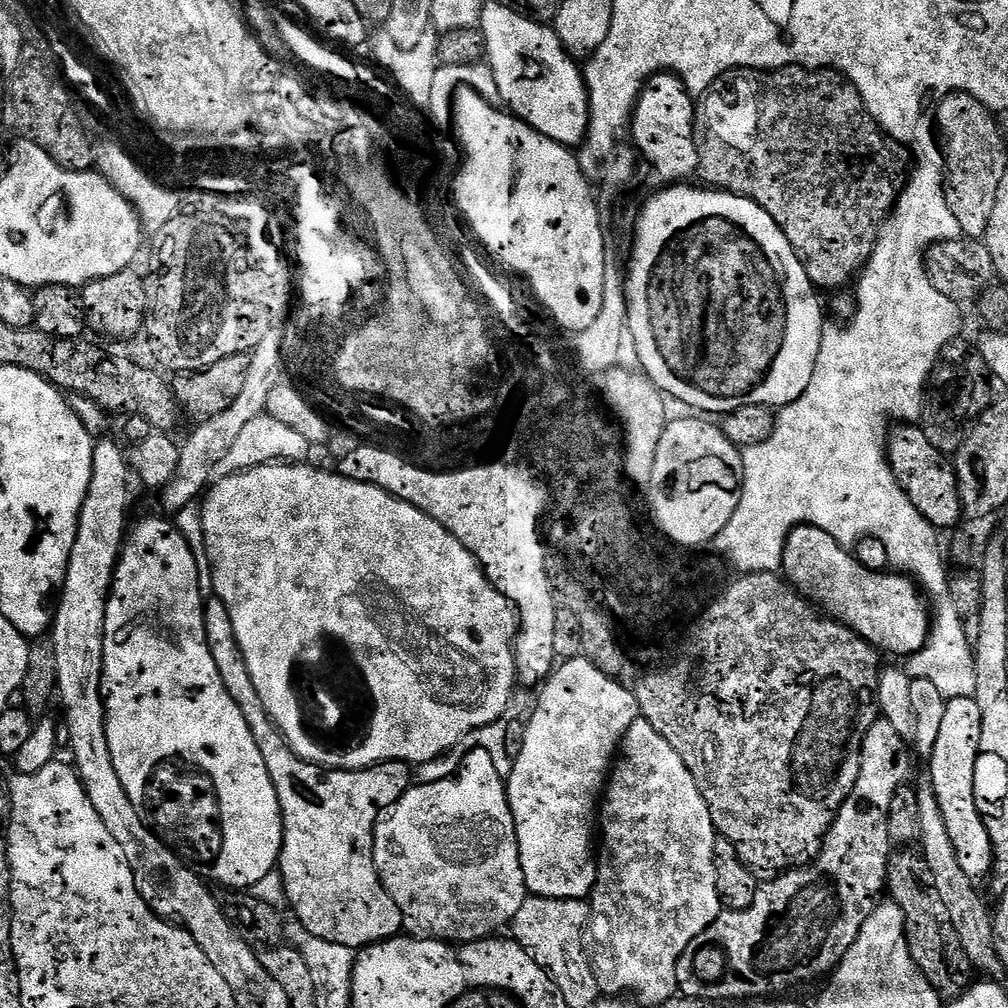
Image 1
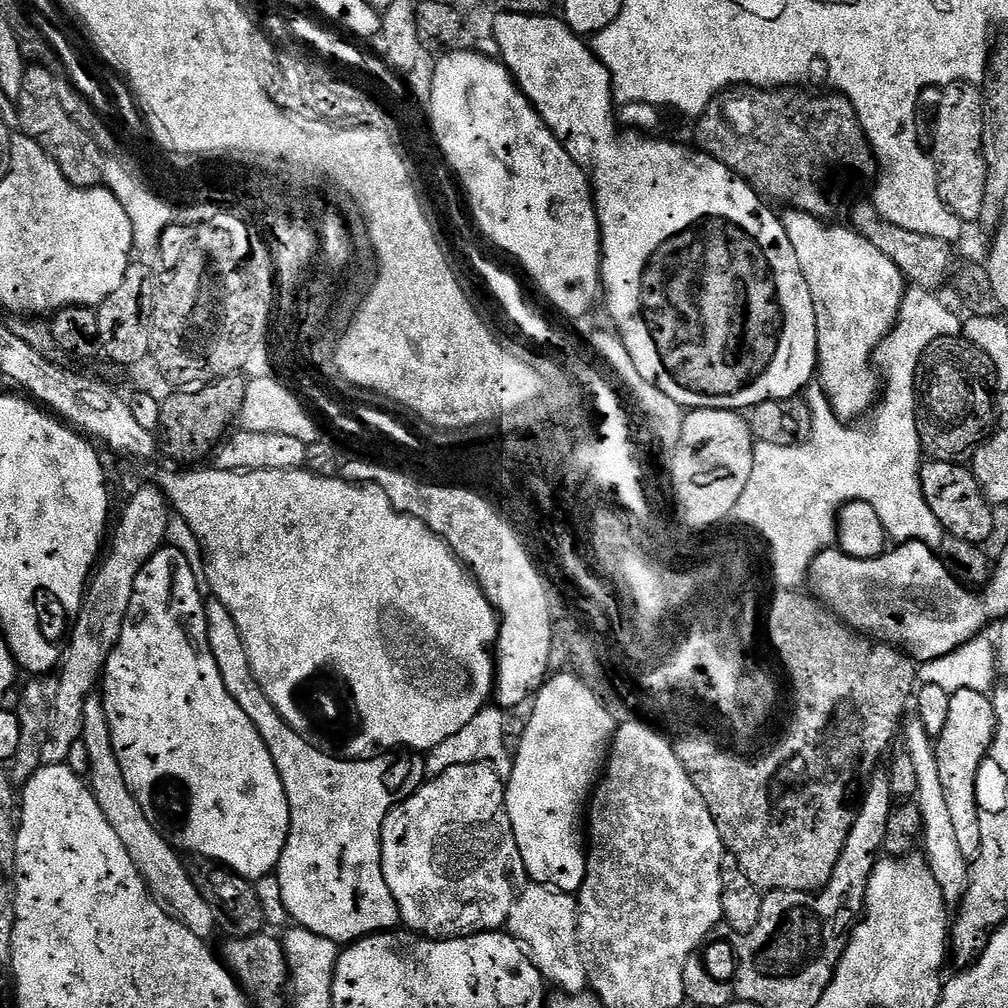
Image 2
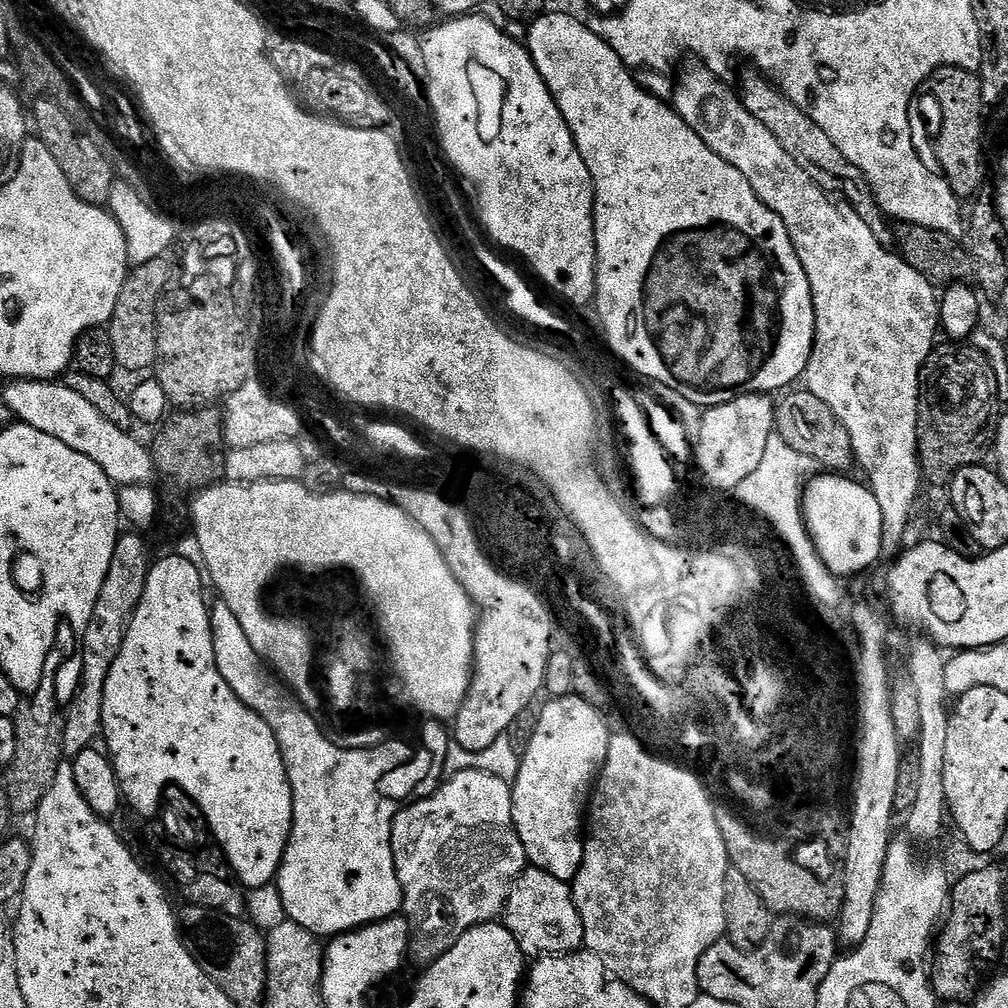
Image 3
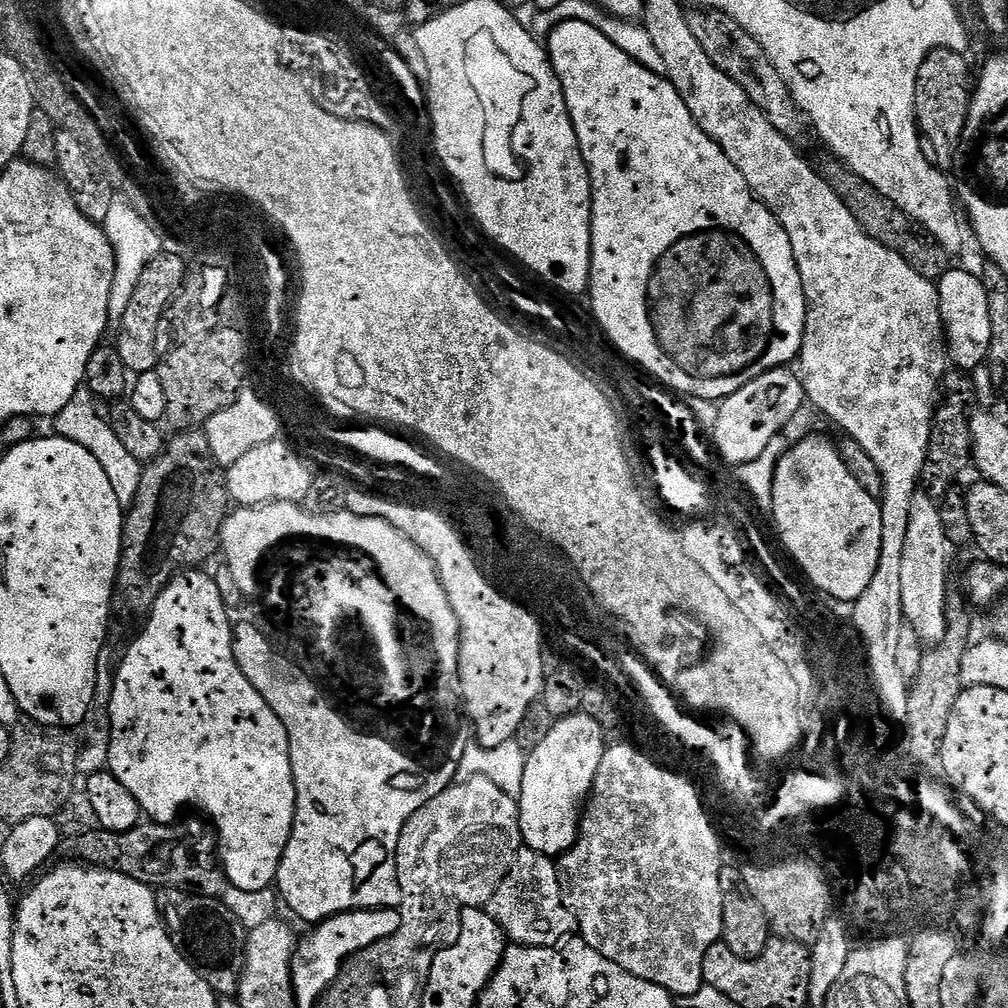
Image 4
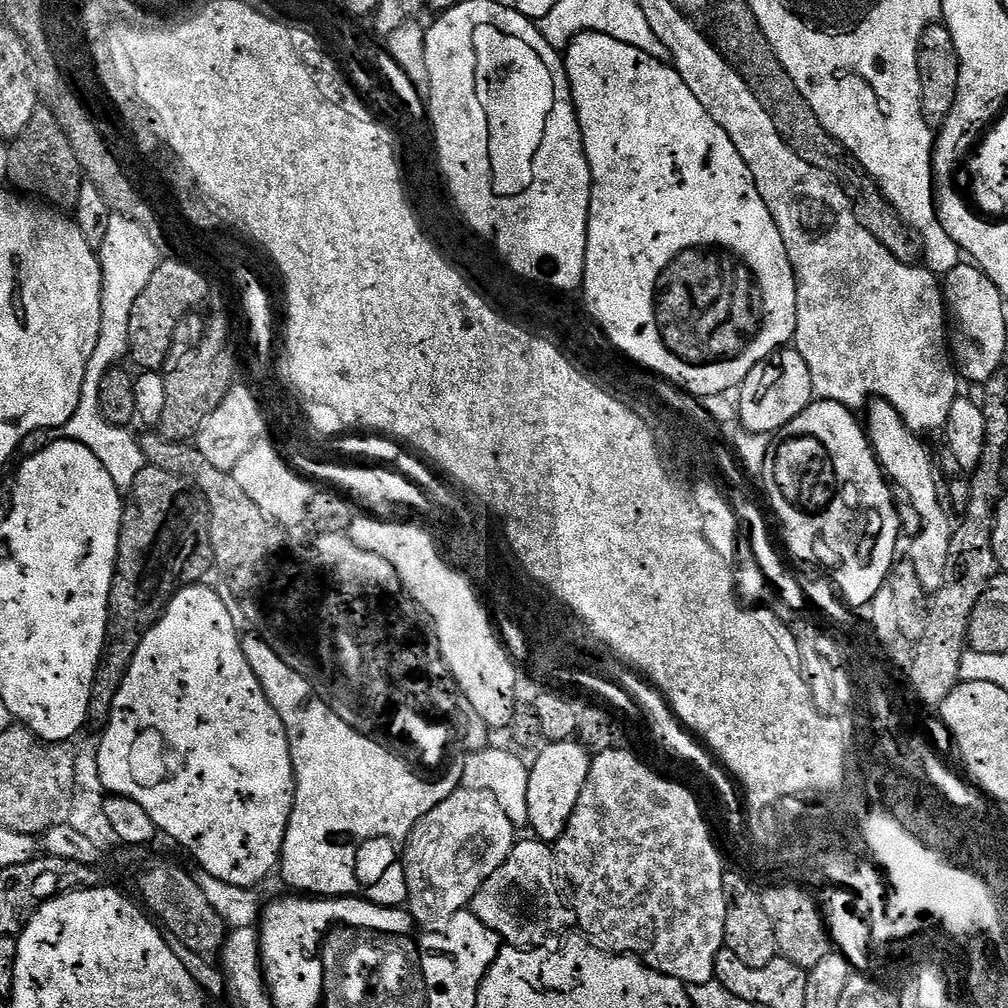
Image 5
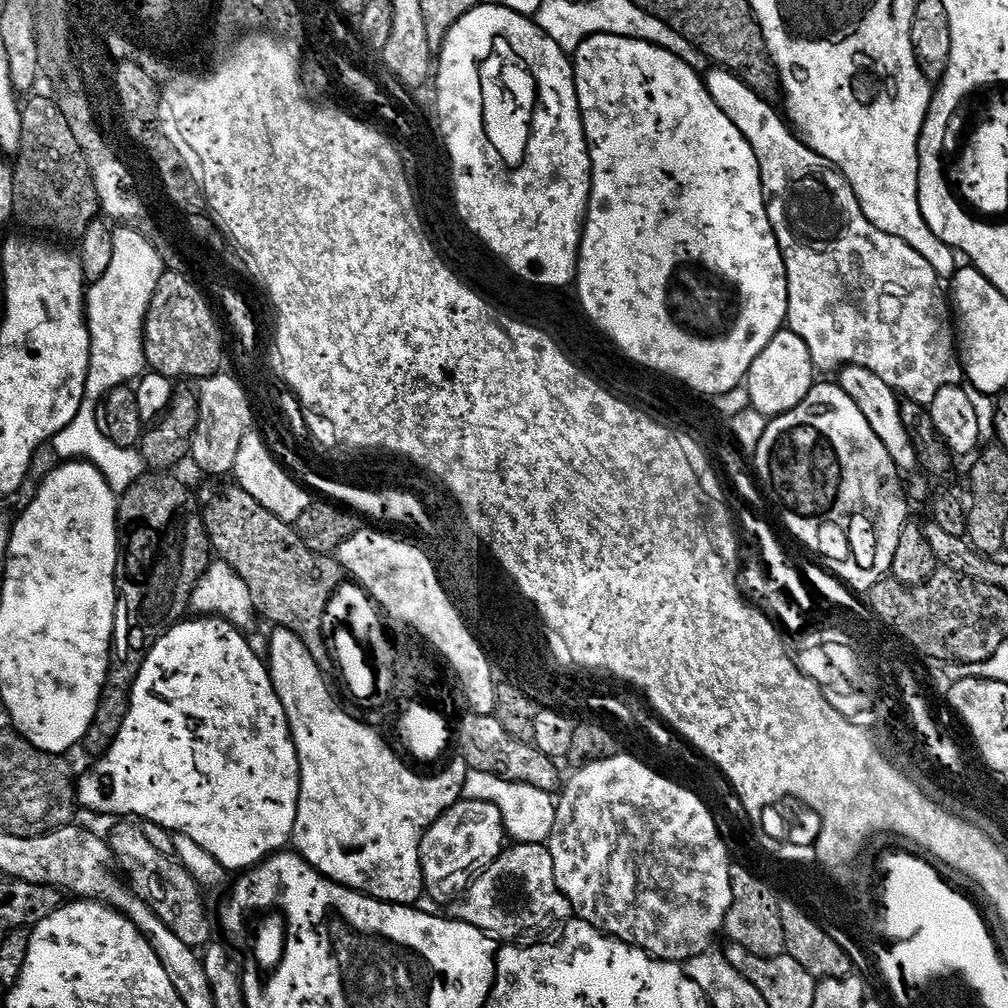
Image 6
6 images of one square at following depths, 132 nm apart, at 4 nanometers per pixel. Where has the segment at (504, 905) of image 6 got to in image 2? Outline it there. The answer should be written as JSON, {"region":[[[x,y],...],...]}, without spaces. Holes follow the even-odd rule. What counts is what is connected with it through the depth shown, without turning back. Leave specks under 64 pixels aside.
{"region":[[[532,882],[527,886],[529,888],[521,891],[512,904],[506,931],[524,945],[524,953],[551,987],[553,984],[556,990],[569,996],[581,995],[589,983],[578,943],[577,897],[558,892],[547,884]]]}

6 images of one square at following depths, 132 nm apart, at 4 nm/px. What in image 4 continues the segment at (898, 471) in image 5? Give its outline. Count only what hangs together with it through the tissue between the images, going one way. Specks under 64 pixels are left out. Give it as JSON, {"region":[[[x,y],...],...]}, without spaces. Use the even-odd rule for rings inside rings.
{"region":[[[920,490],[910,502],[910,526],[906,529],[906,547],[902,554],[902,610],[907,627],[913,628],[921,642],[935,646],[946,634],[948,605],[948,551],[940,517],[940,504]]]}

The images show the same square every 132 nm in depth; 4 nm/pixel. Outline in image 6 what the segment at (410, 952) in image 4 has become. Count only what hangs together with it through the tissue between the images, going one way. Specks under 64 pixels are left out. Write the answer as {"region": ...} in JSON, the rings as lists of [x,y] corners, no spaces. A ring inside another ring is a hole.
{"region":[[[460,799],[435,820],[422,838],[420,865],[427,899],[448,905],[459,900],[473,880],[498,859],[505,847],[506,833],[498,806],[481,800]]]}

